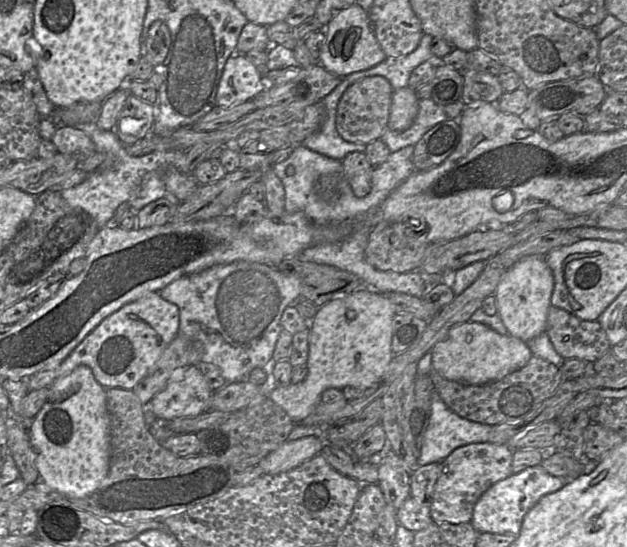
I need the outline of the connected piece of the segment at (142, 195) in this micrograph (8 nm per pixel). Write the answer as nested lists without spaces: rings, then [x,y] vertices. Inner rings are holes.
[[[79,123],[73,127],[83,131],[92,139],[97,152],[105,154],[105,160],[96,170],[89,173],[82,183],[63,190],[61,194],[70,206],[79,207],[90,214],[100,228],[111,225],[117,208],[124,202],[128,202],[136,212],[164,197],[174,203],[179,202],[167,191],[163,175],[169,165],[175,166],[181,173],[190,174],[186,151],[153,151],[143,156],[131,156],[114,131],[102,130],[96,123]]]

